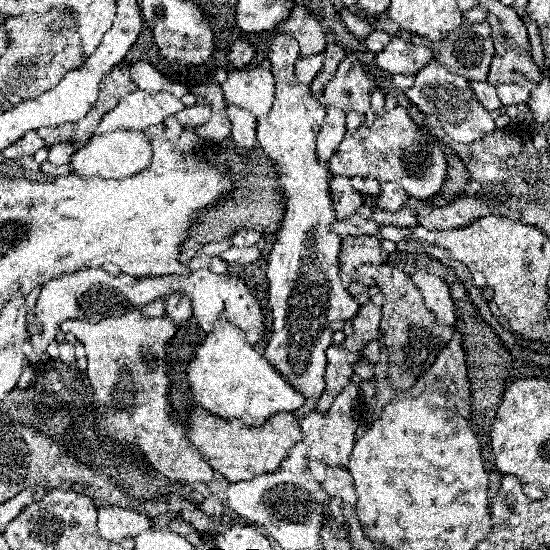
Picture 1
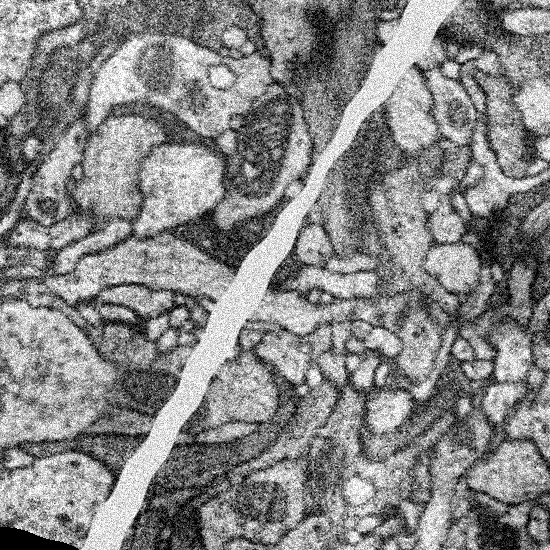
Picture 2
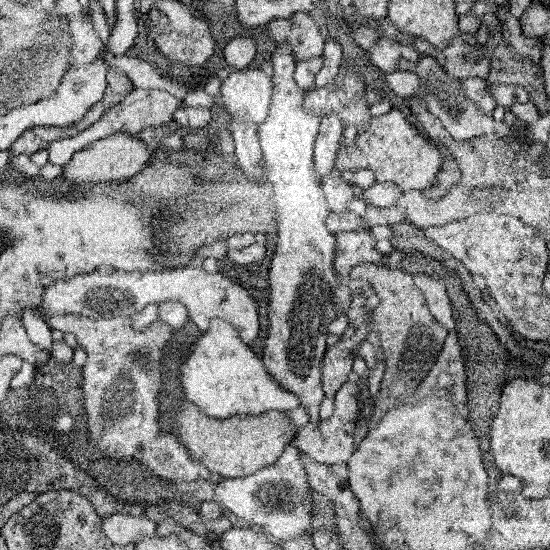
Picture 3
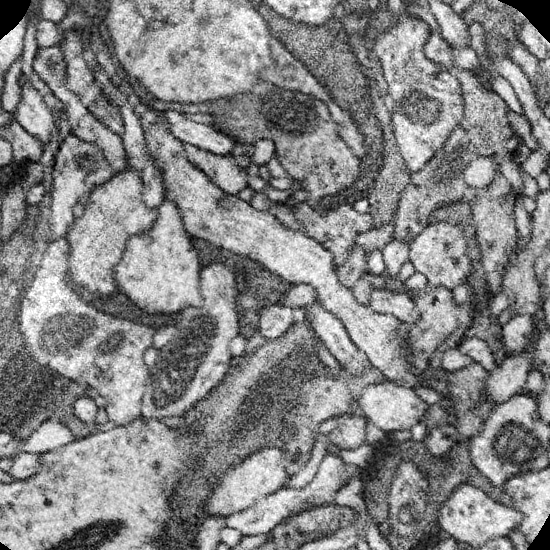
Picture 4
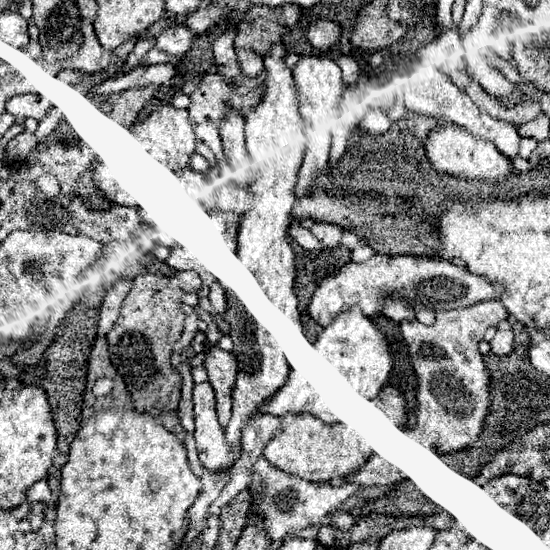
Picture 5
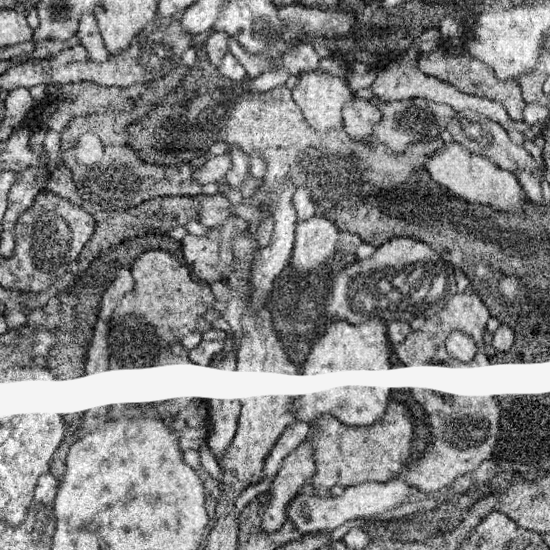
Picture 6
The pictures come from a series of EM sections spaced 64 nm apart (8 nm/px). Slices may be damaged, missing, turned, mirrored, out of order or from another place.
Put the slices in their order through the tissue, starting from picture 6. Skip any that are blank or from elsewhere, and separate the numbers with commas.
6, 2, 4, 5, 3, 1

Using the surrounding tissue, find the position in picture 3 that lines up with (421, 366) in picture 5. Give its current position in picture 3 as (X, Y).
(144, 378)

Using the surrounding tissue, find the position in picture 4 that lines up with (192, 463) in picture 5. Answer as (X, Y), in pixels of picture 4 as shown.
(175, 103)

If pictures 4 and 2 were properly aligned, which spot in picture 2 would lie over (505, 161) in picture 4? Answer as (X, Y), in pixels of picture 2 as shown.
(364, 526)

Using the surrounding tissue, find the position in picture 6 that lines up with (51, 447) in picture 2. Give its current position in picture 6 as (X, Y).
(62, 461)

